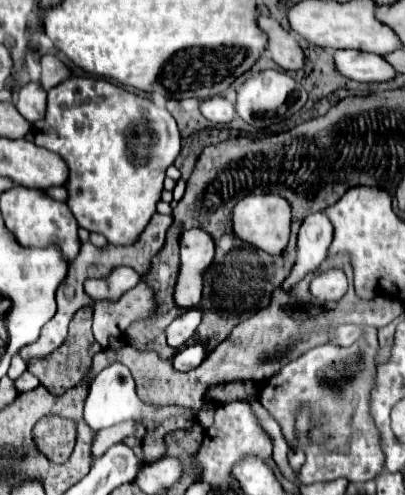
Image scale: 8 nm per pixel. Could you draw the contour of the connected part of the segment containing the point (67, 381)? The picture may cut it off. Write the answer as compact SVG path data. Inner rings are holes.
M77 313L77 317L71 323L69 329L69 337L67 341L55 349L49 357L33 361L29 365L29 369L39 377L39 381L53 393L53 395L62 395L67 389L75 387L75 385L83 378L91 367L91 359L93 359L93 333L91 333L91 323L89 317L85 313Z

